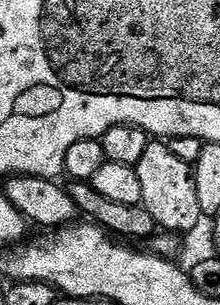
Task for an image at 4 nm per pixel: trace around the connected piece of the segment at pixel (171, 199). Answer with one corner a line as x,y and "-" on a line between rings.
152,139
149,147
145,147
145,155
141,155
141,163
137,163
134,167
137,171
137,179
141,179
141,199
145,211
149,211
149,215
153,215
155,224
160,230
171,235
191,233
198,227
199,221
204,220
201,203
197,200
195,170
192,165
185,163
182,159
177,159
177,155
173,155
171,146
166,140

